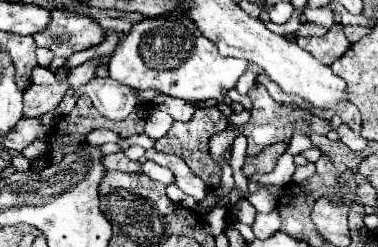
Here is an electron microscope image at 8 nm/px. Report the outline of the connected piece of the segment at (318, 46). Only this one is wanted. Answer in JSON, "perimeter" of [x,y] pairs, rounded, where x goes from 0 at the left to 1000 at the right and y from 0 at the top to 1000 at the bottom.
{"perimeter":[[[878,105],[857,154],[788,154],[783,178],[794,194],[815,202],[831,235],[878,255],[899,235],[926,186],[926,170],[915,162],[915,146],[905,130],[905,105]]]}

